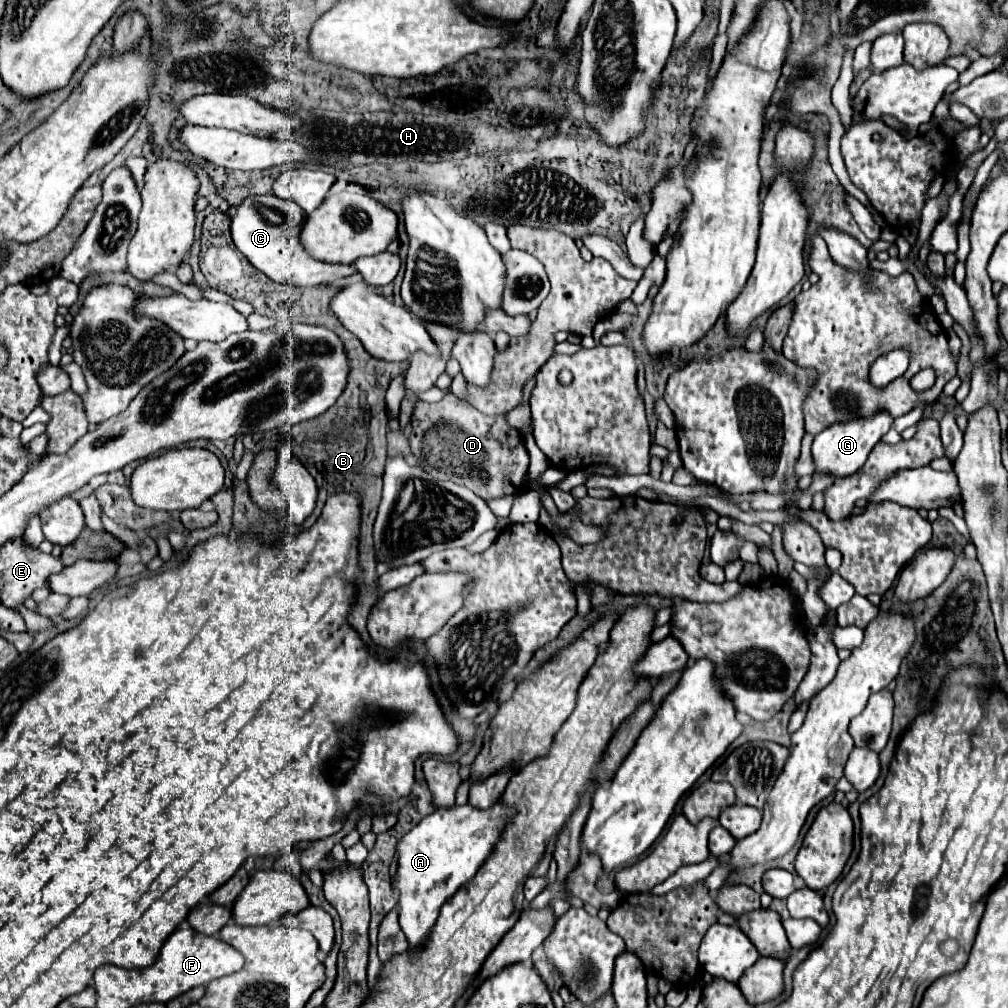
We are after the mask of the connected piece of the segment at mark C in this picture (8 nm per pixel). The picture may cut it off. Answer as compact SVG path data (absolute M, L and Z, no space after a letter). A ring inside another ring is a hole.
M274 194L270 196L248 196L240 206L238 212L232 216L232 240L236 248L248 258L248 262L264 272L270 280L294 286L318 286L318 284L332 284L336 278L344 278L356 272L354 264L328 264L312 258L300 242L300 230L304 226L306 212L298 208L298 204L290 200L282 200Z

